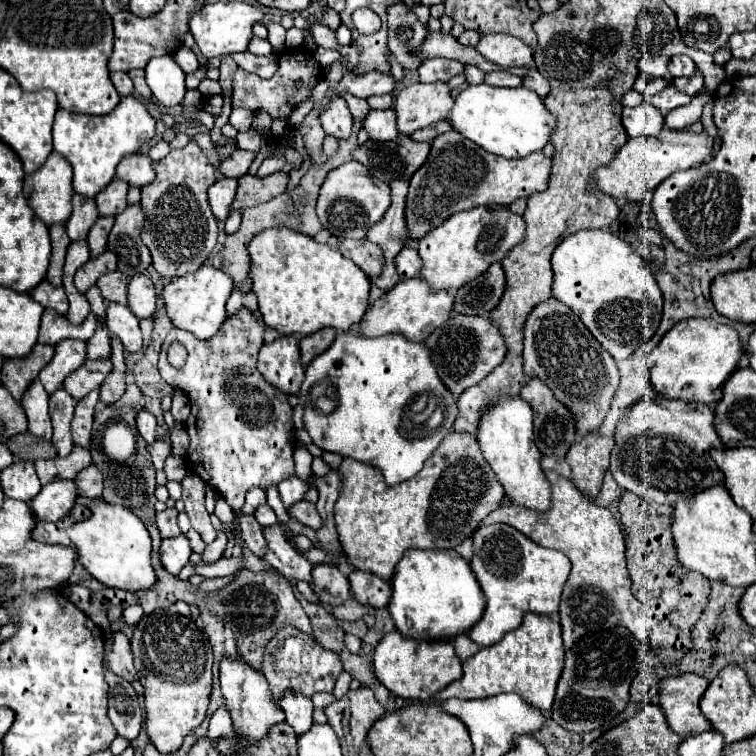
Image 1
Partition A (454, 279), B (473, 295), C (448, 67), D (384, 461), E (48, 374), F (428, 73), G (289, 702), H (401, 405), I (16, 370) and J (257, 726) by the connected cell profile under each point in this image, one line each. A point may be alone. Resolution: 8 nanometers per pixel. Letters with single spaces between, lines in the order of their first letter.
A
B
C F
D H
E
G
I
J

